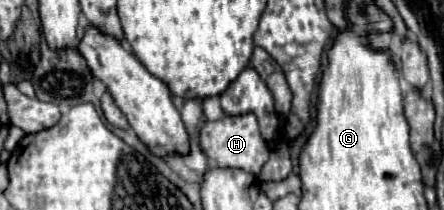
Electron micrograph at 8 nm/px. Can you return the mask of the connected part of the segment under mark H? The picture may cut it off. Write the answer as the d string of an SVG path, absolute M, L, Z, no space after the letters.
M253 113L247 115L235 115L235 117L223 117L219 121L207 121L201 127L201 135L199 135L199 145L201 151L207 155L207 159L215 165L215 167L231 167L231 169L243 169L247 173L259 175L263 165L269 159L269 147L267 143L261 139L259 135L259 125Z

